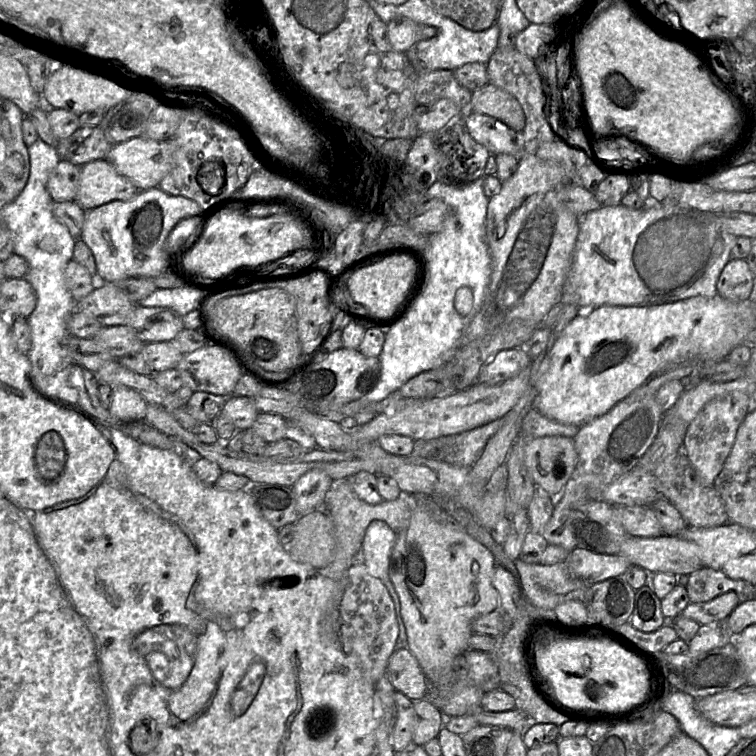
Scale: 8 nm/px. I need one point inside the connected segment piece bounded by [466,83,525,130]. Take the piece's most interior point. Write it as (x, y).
(490, 100)

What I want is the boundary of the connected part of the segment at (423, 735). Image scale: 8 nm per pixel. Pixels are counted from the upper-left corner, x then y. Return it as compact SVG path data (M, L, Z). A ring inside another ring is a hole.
M425 698L413 701L413 707L416 713L416 727L412 745L423 746L438 736L444 726L445 717Z

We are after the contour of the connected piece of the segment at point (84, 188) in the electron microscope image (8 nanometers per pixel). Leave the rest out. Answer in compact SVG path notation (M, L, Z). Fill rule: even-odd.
M94 160L80 167L76 202L90 211L113 201L128 201L140 191L106 160Z

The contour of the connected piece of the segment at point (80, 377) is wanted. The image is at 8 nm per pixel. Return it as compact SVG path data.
M75 364L70 373L70 383L77 390L79 399L77 403L80 404L81 409L86 411L88 414L96 418L99 422L104 424L105 426L116 428L121 431L120 428L117 427L120 422L129 422L129 421L121 421L120 419L115 418L111 415L111 413L102 407L98 398L98 386L99 382L95 377L95 374L88 369L84 368L81 365Z

